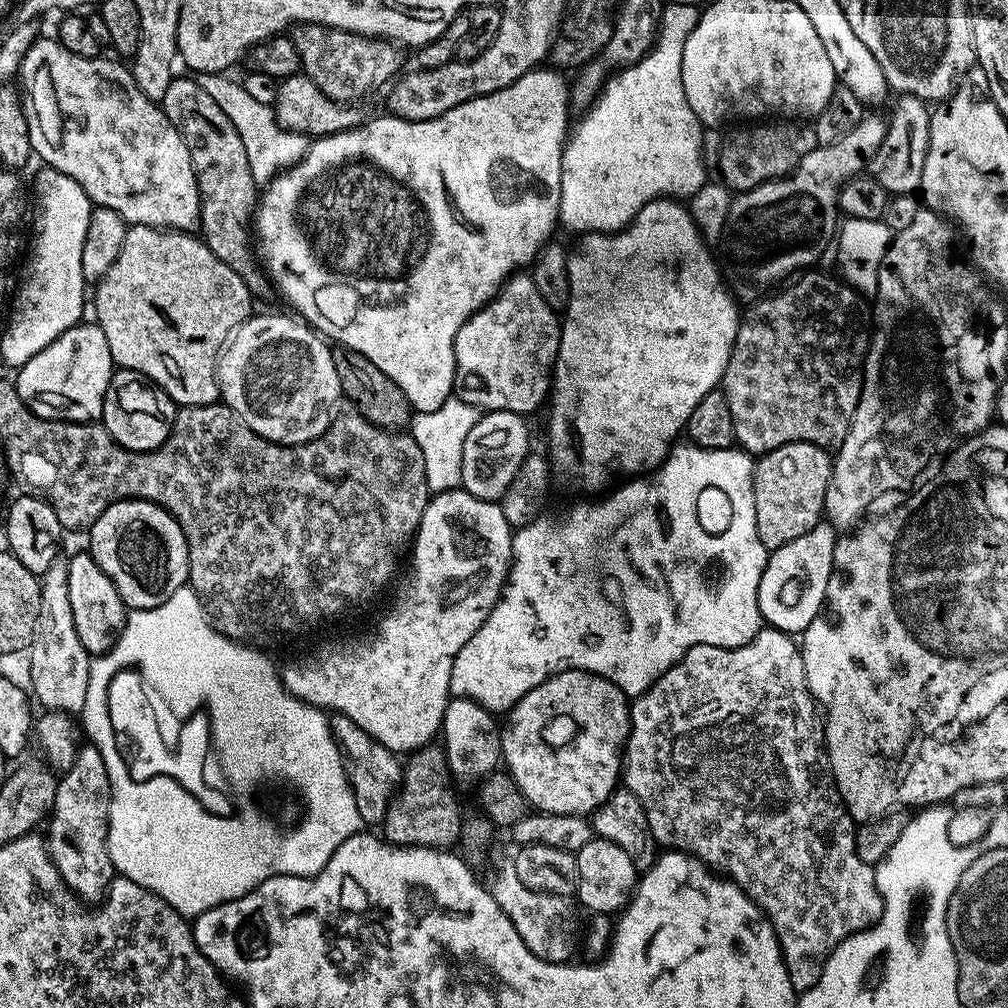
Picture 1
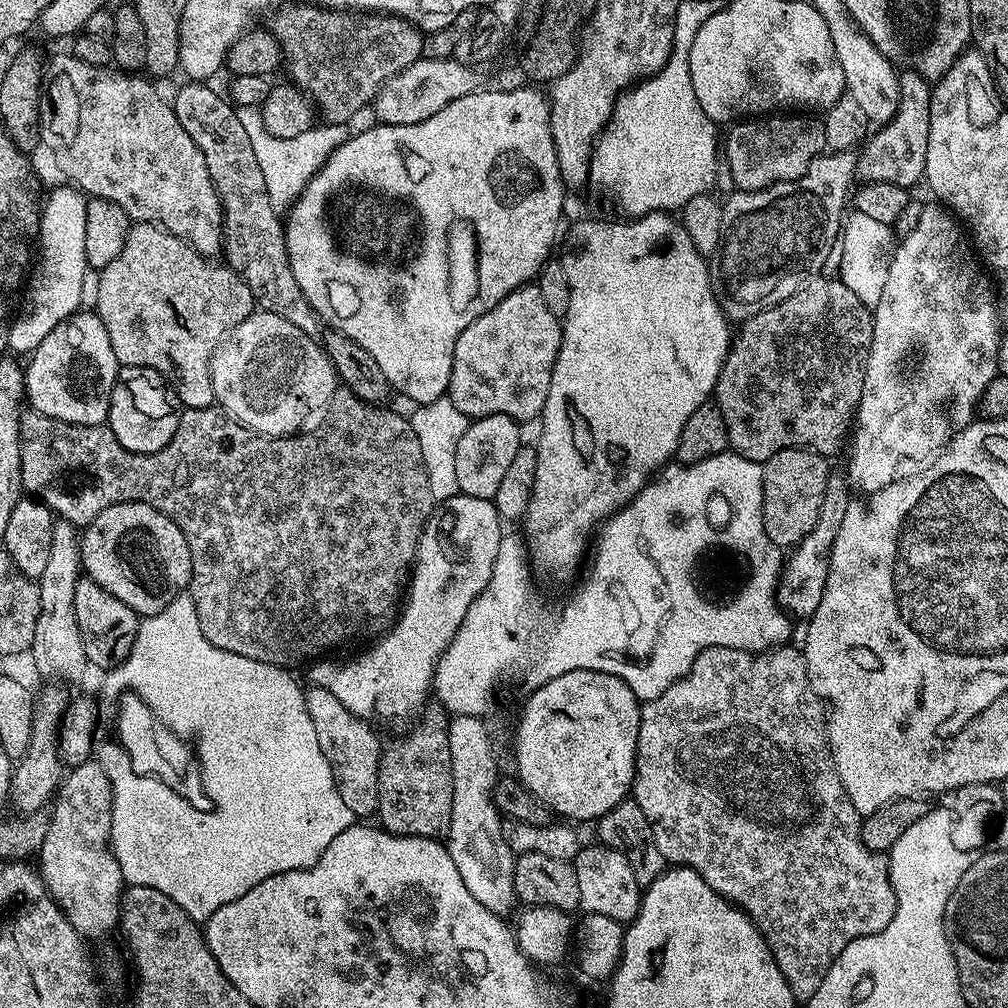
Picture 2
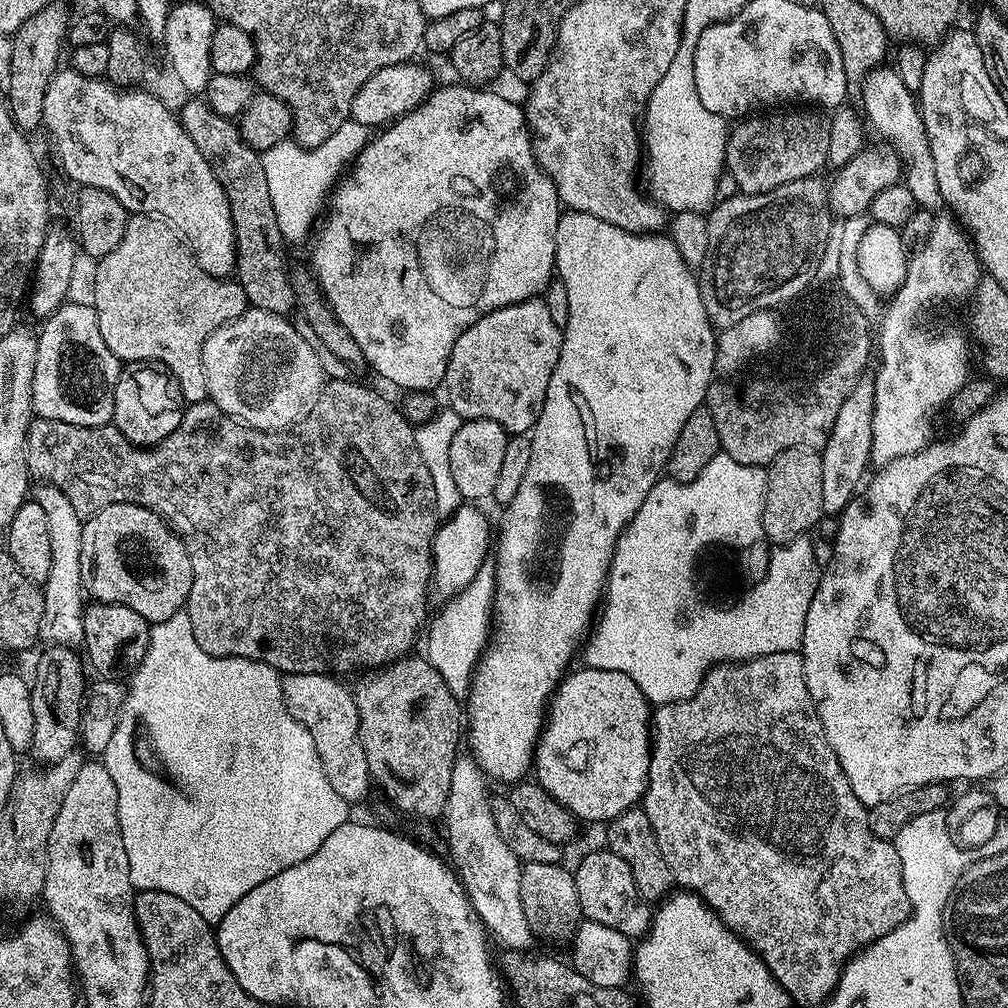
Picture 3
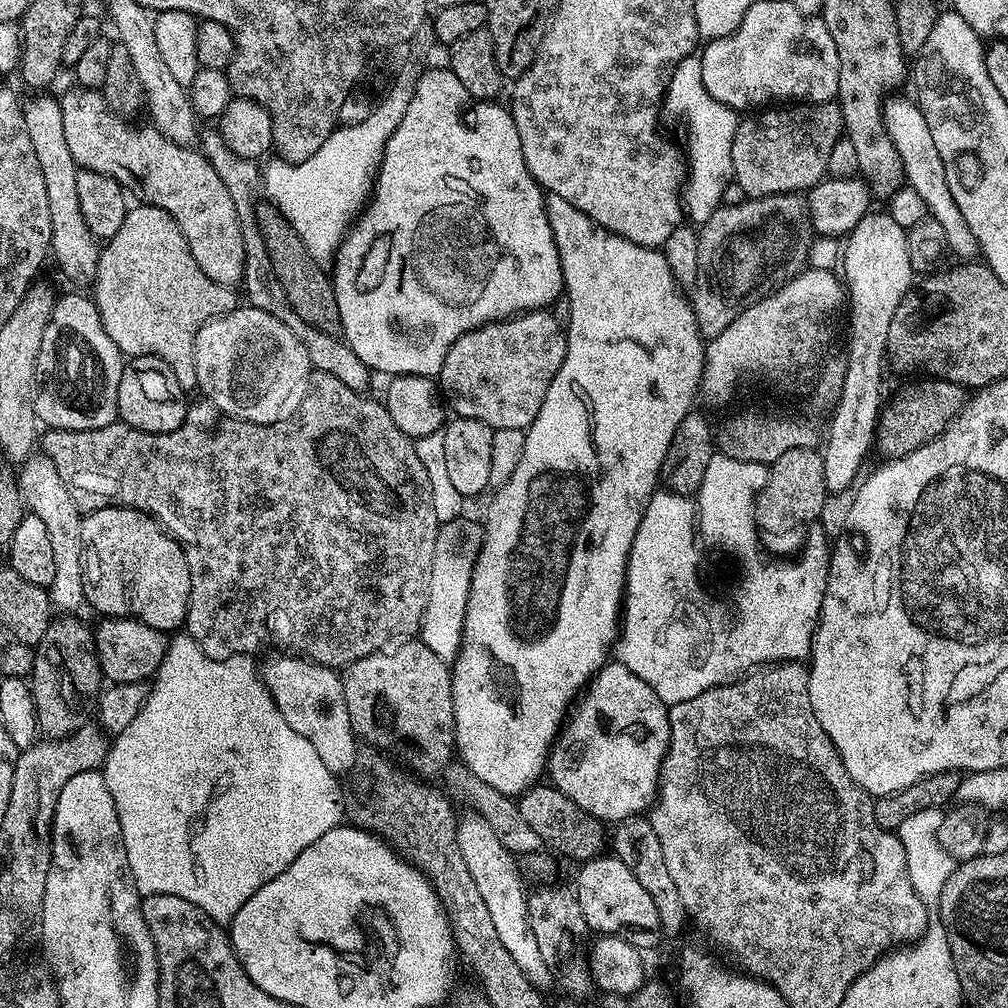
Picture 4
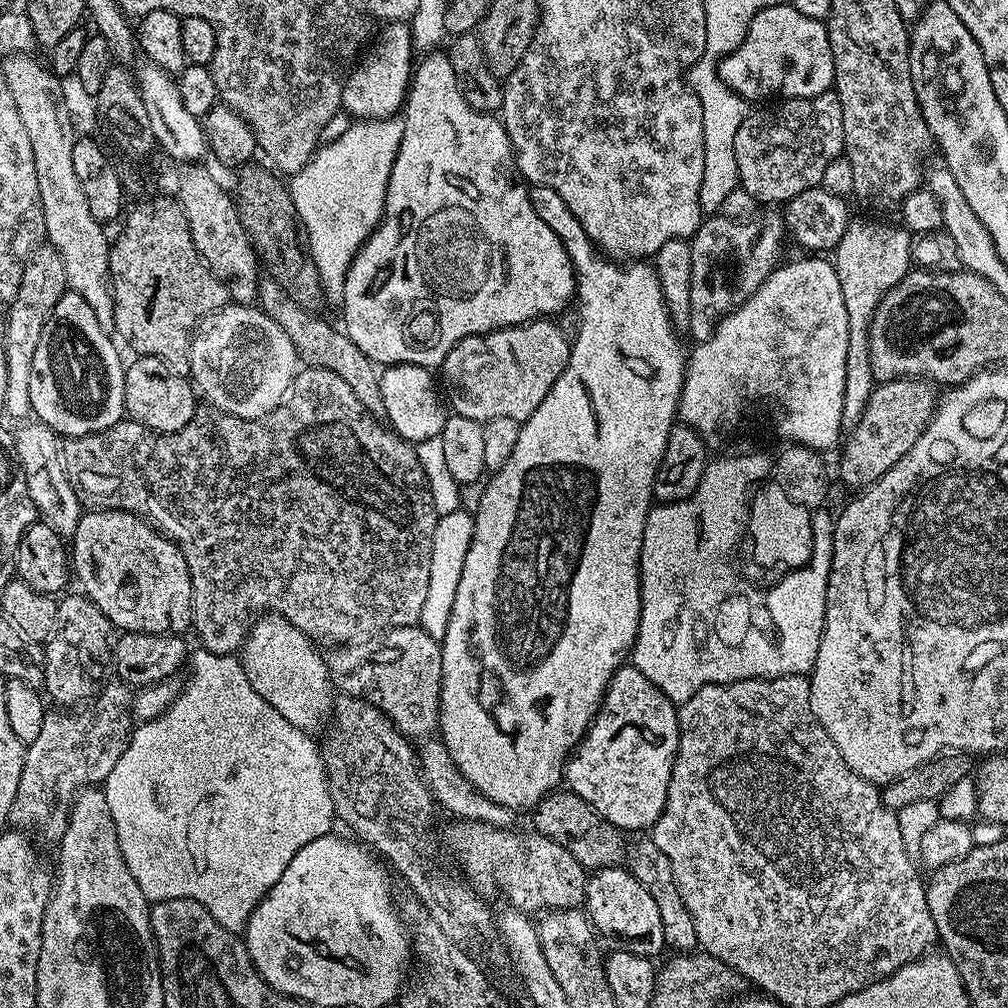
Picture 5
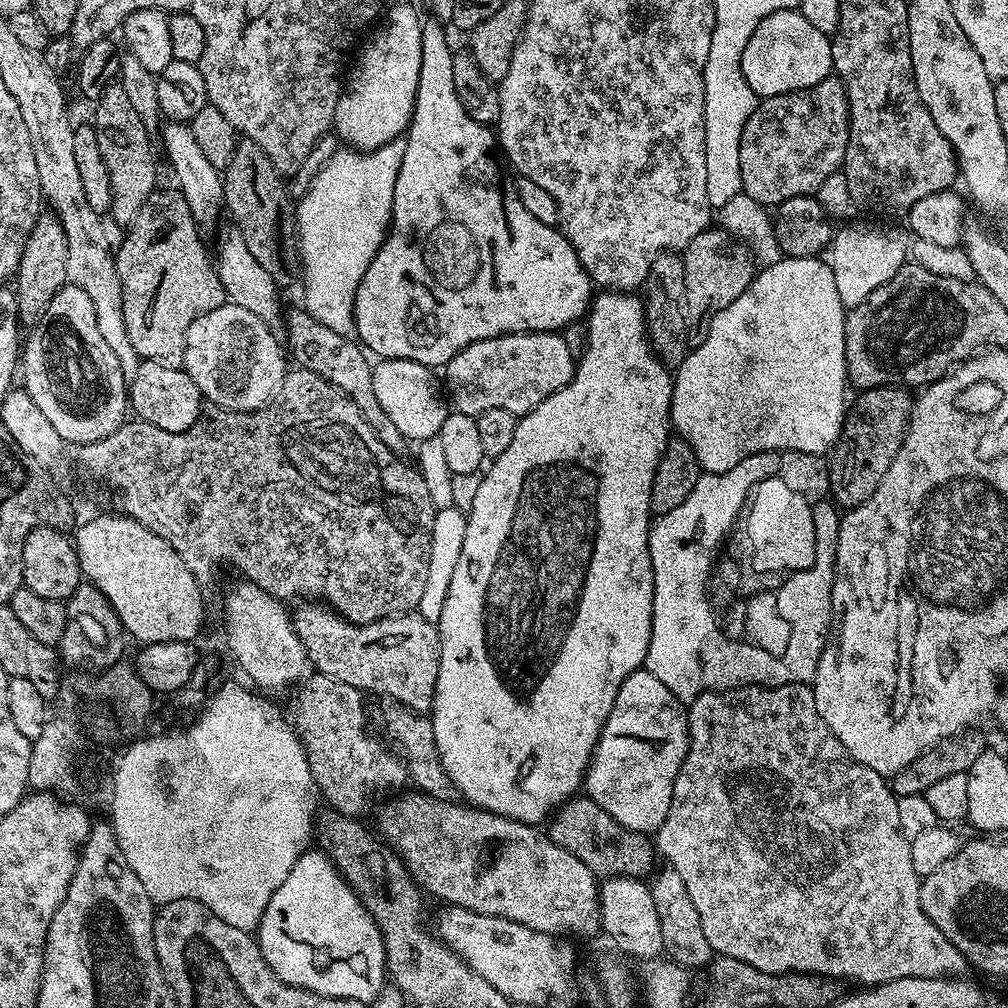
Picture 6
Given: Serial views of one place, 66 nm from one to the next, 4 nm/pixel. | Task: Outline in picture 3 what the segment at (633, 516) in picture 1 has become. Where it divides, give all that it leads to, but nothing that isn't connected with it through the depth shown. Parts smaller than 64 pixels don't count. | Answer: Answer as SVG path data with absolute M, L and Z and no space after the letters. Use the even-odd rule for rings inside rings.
M723 454L710 458L710 462L706 462L706 467L702 469L702 474L685 484L671 478L657 480L646 502L642 502L642 510L634 514L634 518L624 527L624 532L618 538L608 567L608 583L604 586L602 607L582 648L583 663L598 670L618 670L618 674L634 678L638 690L642 690L649 705L659 706L693 696L699 690L700 683L704 681L705 674L717 664L743 662L766 654L797 651L804 642L806 614L818 583L818 572L815 572L816 560L808 552L788 552L792 550L784 546L770 547L768 535L762 526L767 485L768 473L764 468L742 466L742 462L734 462L734 458ZM484 578L472 581L462 598L453 599L440 612L436 620L436 629L428 636L426 659L438 670L442 682L457 698L463 697L472 686L472 674L480 662L480 653L484 651L490 639L490 609L494 604L494 588Z

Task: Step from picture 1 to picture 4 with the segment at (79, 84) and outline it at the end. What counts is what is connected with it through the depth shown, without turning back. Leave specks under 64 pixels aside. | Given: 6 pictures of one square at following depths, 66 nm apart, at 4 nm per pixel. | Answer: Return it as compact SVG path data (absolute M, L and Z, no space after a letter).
M80 90L77 91L77 93L77 96L75 96L74 93L68 92L65 96L61 95L59 97L60 109L62 110L62 130L66 132L66 146L70 150L70 154L74 158L76 165L89 172L96 172L100 176L113 176L113 178L120 183L121 188L127 190L129 193L137 192L137 194L140 195L139 199L143 201L143 203L153 204L159 208L166 209L174 218L178 230L182 230L182 234L190 246L190 254L194 258L194 262L198 262L198 266L202 266L202 274L206 274L206 278L210 278L222 286L235 289L244 278L244 243L242 242L242 230L238 222L234 198L230 198L230 190L226 190L222 178L218 178L214 166L204 157L203 152L192 146L174 143L170 138L164 137L151 123L145 122L145 124L139 128L138 125L132 124L136 122L129 122L125 117L116 115L116 113L109 108L108 103L104 101L103 95L101 95L99 91Z

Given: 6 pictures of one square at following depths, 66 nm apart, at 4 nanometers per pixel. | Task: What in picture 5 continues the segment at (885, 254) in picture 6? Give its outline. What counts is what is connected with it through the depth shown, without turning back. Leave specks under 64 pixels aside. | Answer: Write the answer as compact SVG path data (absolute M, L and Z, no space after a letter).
M857 217L850 222L834 249L832 261L838 274L848 318L846 390L843 391L845 427L854 428L860 421L866 402L875 388L876 381L870 369L869 326L880 300L911 269L913 243L911 233L903 225Z

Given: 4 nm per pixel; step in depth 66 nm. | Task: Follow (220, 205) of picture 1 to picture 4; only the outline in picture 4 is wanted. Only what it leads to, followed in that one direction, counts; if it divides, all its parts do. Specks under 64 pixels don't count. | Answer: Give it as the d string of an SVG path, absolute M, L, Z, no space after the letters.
M215 127L208 128L205 132L203 129L199 133L198 148L214 166L214 170L218 174L218 178L222 178L226 190L230 190L230 198L234 198L234 206L238 214L238 222L242 230L242 242L244 243L242 289L244 288L244 296L248 299L245 301L251 307L261 308L262 311L274 318L287 321L292 307L286 298L286 290L282 290L282 286L274 274L274 265L270 262L270 250L266 250L264 235L260 229L260 223L256 220L256 209L262 200L261 165L255 160L247 160L234 154L234 150L230 150L230 146L226 146L226 142Z

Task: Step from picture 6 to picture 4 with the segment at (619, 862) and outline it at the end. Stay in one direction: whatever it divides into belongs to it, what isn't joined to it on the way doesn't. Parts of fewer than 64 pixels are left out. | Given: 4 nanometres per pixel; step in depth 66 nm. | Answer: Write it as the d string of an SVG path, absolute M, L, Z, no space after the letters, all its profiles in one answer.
M551 783L533 784L525 792L520 793L516 805L518 810L522 810L522 819L533 828L534 834L538 834L541 845L545 849L553 848L554 851L576 860L575 862L592 860L605 851L605 825L590 814L586 814L586 810L582 810L574 802L570 802L570 798L566 798L562 790L553 788Z

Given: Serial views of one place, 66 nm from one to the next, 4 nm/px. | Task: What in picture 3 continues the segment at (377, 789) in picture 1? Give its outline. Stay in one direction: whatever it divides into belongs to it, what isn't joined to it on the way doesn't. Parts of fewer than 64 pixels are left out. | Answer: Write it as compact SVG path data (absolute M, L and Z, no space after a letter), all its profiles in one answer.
M323 672L285 675L282 680L284 701L288 713L302 726L306 726L306 730L310 730L310 738L314 738L314 750L318 750L322 770L326 770L326 782L330 782L334 794L338 794L338 798L345 800L348 805L356 806L370 789L368 763L360 741L356 697L336 680L339 679Z

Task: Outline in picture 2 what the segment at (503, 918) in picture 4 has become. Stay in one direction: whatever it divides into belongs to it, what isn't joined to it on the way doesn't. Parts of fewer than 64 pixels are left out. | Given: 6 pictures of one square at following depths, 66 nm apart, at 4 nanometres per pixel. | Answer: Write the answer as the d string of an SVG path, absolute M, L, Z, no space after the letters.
M452 716L448 721L448 737L450 738L450 770L452 771L452 809L450 810L450 826L446 833L446 847L450 858L454 858L454 866L458 866L458 874L462 874L462 882L466 882L466 890L486 906L494 915L507 917L512 904L516 900L514 890L514 854L506 846L506 838L502 838L500 829L502 817L492 800L492 792L496 788L496 756L492 753L492 736L488 733L485 721L478 716Z

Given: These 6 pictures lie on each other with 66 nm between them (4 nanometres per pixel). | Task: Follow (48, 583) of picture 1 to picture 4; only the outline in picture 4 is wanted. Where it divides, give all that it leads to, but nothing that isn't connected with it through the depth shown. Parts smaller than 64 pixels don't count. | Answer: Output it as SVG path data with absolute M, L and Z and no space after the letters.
M32 454L24 461L18 472L18 487L21 501L31 515L42 518L50 534L50 546L54 553L54 582L46 591L53 609L60 614L76 614L85 607L84 583L82 582L82 513L80 507L70 498L70 490L58 478L58 470L43 454Z

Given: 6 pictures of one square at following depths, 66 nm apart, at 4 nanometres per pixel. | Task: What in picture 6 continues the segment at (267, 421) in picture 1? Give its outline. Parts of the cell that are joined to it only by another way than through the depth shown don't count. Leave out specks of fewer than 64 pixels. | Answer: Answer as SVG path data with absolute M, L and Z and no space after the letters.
M226 302L190 322L182 367L207 403L230 412L254 412L276 395L286 375L284 352L276 335L258 314Z

